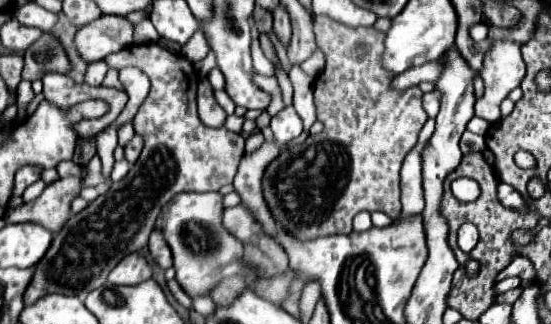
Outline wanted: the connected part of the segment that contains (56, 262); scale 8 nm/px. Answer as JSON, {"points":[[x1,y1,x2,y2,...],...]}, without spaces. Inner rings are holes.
{"points":[[148,43,148,45,130,45,130,47,126,47,118,53,108,55,104,61,108,63,108,67,112,67,116,71,120,71,122,67,138,67,148,75,148,79,152,83,148,97,144,99,138,115,134,117,134,129,138,133,142,133,144,149,142,149,138,161,132,165,130,173,122,181,112,183,108,193,100,195,84,211,70,217,66,221,66,225,54,235,48,253,36,265,32,281,30,281,30,285,24,293,24,305,34,305,40,297,44,297,48,293,76,295,76,297,84,299,90,291,104,285,108,273,118,265,118,261,122,257,126,257,130,253,136,253,138,249,142,249,148,243,148,237,154,229,154,221,156,221,160,209,176,193,182,193,182,191,218,191,220,187,230,185,234,175,236,175,238,163,244,155,244,141,246,139,240,133,232,133,232,131,222,129,222,127,220,129,206,127,200,121,198,111,196,111,198,73,186,57,182,59,182,55,170,53,156,43]]}

